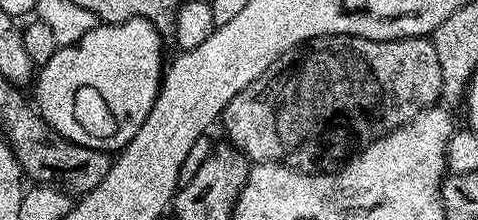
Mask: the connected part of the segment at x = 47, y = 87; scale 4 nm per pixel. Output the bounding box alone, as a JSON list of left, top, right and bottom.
[32,16,163,153]

